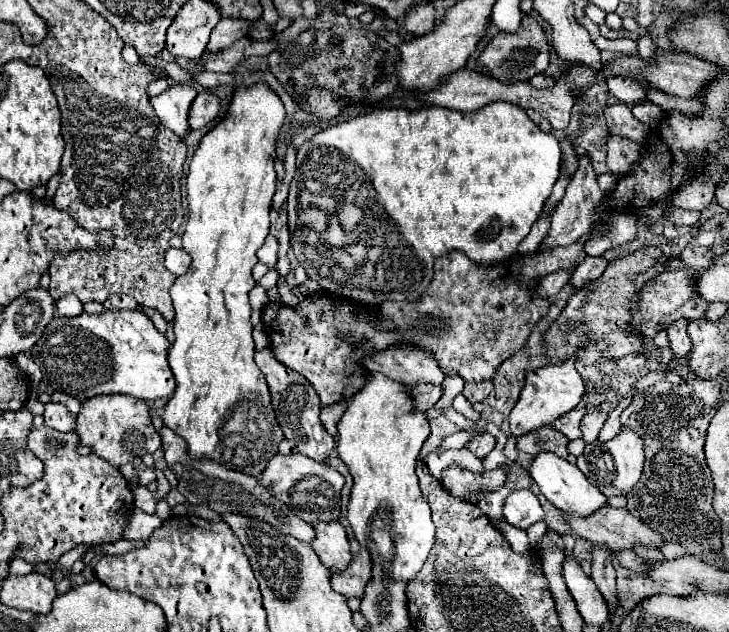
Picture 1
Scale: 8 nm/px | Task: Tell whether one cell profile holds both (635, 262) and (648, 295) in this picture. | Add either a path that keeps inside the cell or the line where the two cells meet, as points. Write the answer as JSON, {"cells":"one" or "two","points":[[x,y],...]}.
{"cells":"two","points":[[630,330],[631,313],[628,311],[628,303],[638,296],[638,291],[647,282],[650,282],[651,278],[654,278],[661,270],[668,268]]}

